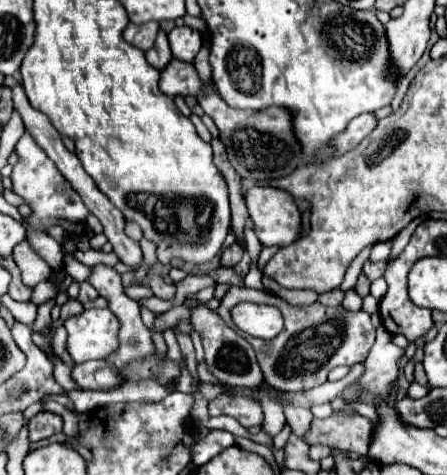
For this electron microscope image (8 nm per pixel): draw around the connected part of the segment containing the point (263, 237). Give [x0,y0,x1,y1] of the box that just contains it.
[246,185,302,247]

